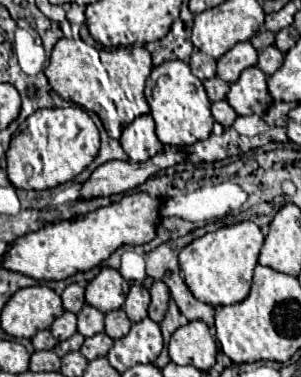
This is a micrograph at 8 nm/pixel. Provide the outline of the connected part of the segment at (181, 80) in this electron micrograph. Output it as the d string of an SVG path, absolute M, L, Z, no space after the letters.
M180 60L164 62L150 74L148 102L152 100L152 118L156 122L156 136L164 146L186 148L198 140L206 140L212 132L214 118L210 114L210 100L202 82L190 72L190 66Z

